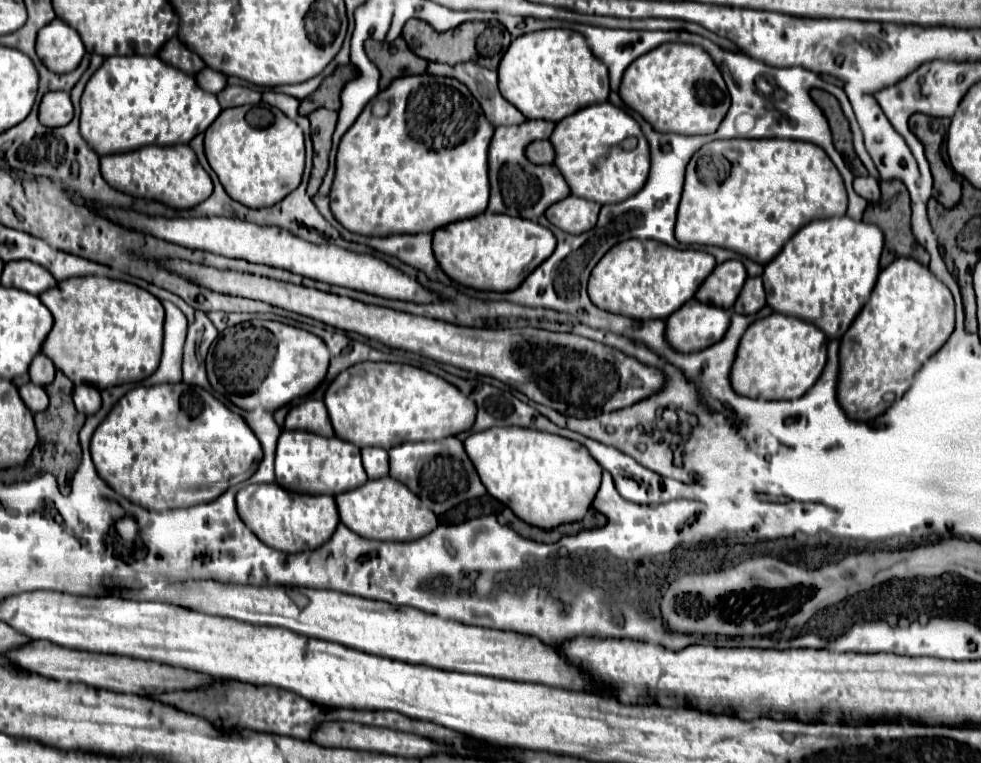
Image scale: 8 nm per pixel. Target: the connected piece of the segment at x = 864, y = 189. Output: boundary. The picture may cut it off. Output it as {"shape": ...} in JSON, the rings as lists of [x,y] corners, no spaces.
{"shape":[[[857,177],[853,181],[855,193],[861,195],[863,199],[867,199],[869,203],[877,203],[881,201],[881,191],[879,191],[879,181],[873,177]]]}

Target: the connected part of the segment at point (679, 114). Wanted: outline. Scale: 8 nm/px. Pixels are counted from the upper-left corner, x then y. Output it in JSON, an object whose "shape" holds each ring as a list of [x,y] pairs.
{"shape":[[[665,43],[657,49],[649,51],[647,55],[635,59],[631,67],[627,67],[619,97],[623,103],[637,111],[655,131],[659,133],[681,133],[681,135],[709,135],[715,133],[721,125],[721,119],[729,111],[729,91],[725,87],[725,81],[721,77],[721,71],[717,69],[715,61],[709,57],[709,53],[697,45],[685,45],[685,43]]]}

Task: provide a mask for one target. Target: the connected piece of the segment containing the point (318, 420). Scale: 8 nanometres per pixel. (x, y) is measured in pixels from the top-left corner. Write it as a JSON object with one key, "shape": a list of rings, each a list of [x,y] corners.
{"shape":[[[305,399],[299,405],[291,407],[285,419],[285,429],[315,431],[317,435],[335,435],[325,403],[317,399]]]}

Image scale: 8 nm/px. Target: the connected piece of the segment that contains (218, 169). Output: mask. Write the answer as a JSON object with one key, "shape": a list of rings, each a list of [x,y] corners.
{"shape":[[[267,103],[223,109],[205,131],[205,157],[231,199],[253,209],[271,207],[301,183],[305,165],[303,131]]]}

